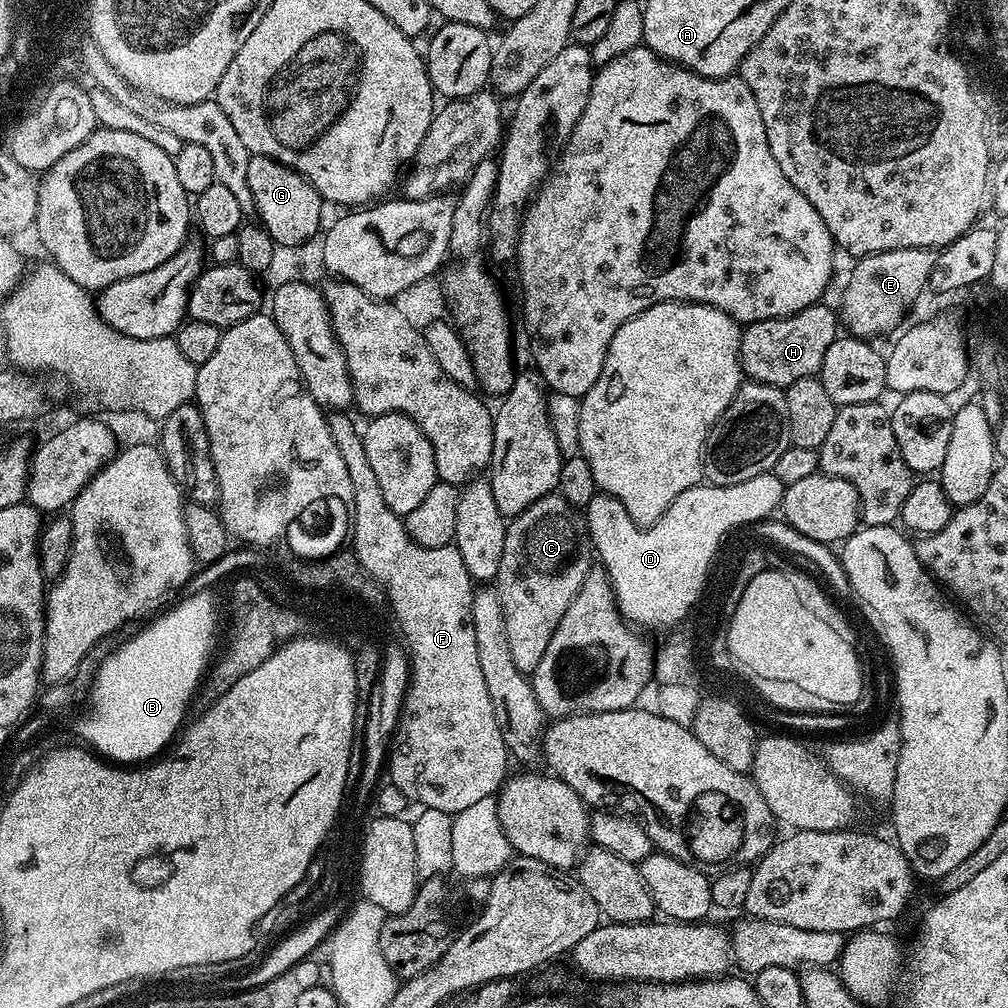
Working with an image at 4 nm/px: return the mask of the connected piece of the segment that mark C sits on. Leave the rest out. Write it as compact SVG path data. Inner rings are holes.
M558 494L543 496L534 506L522 510L522 514L511 517L506 527L506 542L502 546L502 562L498 566L494 586L502 598L502 614L506 618L506 642L510 642L510 654L514 654L514 666L525 674L530 674L542 662L562 614L574 602L578 590L588 573L594 568L594 549L587 531L579 523L577 509Z

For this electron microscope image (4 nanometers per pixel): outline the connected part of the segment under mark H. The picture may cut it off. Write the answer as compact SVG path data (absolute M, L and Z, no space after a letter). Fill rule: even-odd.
M823 302L811 304L806 310L798 310L798 314L790 314L786 318L770 318L755 320L747 325L740 334L740 370L748 380L757 380L759 384L772 384L775 388L785 389L789 384L798 382L798 378L816 376L822 366L822 358L826 358L826 350L830 350L830 342L838 335L838 316Z

